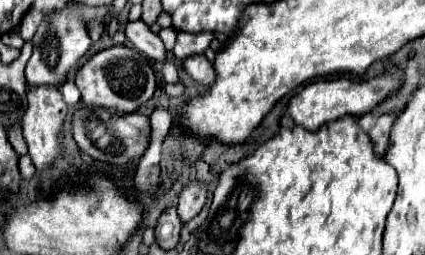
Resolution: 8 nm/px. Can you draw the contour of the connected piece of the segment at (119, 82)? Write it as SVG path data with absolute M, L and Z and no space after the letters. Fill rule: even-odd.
M114 45L94 53L78 69L74 83L80 89L82 101L86 105L114 109L118 113L132 113L134 109L144 105L148 99L152 99L156 91L156 77L148 59L126 45Z

